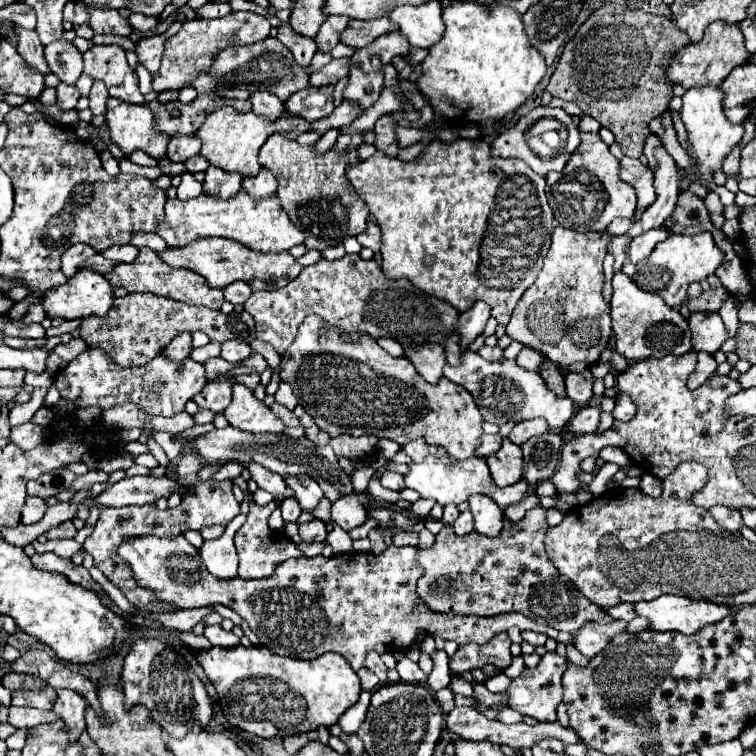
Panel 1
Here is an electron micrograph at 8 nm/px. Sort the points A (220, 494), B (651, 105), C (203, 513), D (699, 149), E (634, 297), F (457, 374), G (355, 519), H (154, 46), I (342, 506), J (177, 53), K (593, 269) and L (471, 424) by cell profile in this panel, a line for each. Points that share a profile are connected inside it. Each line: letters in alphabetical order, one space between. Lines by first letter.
A C
B
D
E
F
G I
H
J
K
L

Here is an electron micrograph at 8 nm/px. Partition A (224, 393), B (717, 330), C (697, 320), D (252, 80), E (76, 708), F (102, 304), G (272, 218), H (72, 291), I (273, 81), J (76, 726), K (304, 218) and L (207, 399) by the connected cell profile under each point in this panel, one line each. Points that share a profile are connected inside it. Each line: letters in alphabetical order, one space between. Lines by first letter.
A L
B C
D I
E J
F H
G
K

